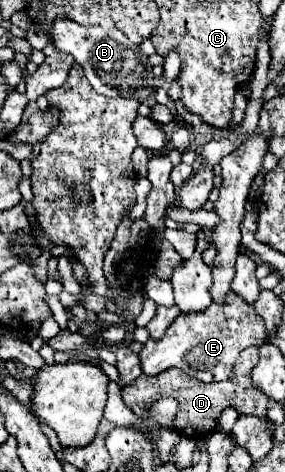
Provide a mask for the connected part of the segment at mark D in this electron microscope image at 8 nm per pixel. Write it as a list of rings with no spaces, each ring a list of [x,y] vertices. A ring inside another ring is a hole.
[[[256,347],[242,351],[240,357],[236,359],[236,365],[234,365],[230,379],[220,381],[220,383],[203,383],[175,367],[154,377],[142,374],[136,383],[132,383],[130,387],[126,387],[122,391],[122,399],[124,399],[126,407],[130,407],[136,415],[142,415],[142,413],[146,415],[148,413],[146,407],[156,403],[158,399],[174,397],[180,407],[178,407],[176,417],[170,421],[170,427],[174,427],[176,431],[180,431],[186,437],[206,439],[218,427],[218,419],[226,407],[234,407],[240,415],[256,415],[256,417],[266,415],[266,407],[268,407],[266,395],[262,395],[260,391],[250,387],[250,371],[254,369],[256,361],[258,361],[258,349]]]

